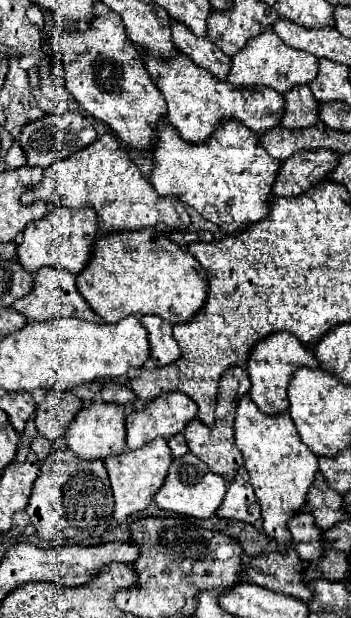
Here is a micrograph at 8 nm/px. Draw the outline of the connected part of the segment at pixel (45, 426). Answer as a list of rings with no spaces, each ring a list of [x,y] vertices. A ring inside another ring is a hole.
[[[48,392],[46,400],[38,404],[34,418],[38,434],[46,440],[62,438],[76,418],[76,412],[80,412],[80,406],[84,406],[84,402],[72,392]]]

